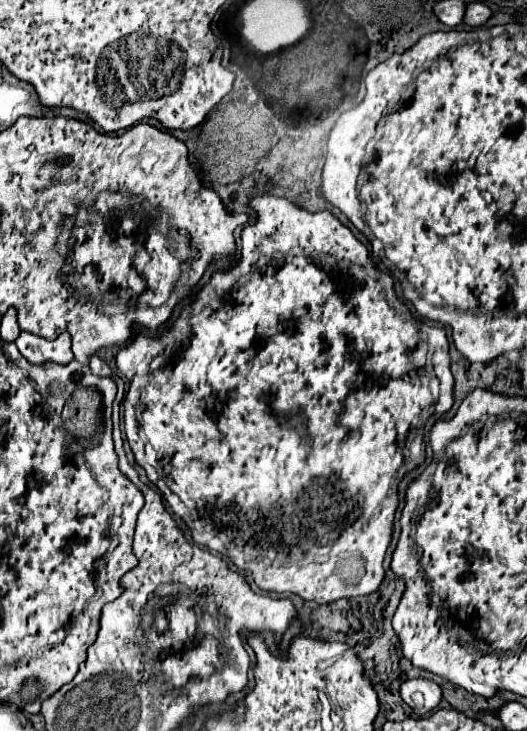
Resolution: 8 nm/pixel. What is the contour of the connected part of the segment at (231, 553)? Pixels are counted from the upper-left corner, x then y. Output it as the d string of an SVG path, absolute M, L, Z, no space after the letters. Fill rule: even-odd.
M263 195L263 197L253 199L251 207L257 213L257 221L245 225L245 229L241 231L243 247L241 247L241 261L237 263L237 267L227 273L217 271L209 279L205 289L197 295L193 305L185 307L175 327L167 331L161 339L151 339L151 337L141 335L120 348L117 354L117 369L129 379L129 393L125 397L125 435L127 435L129 447L135 453L135 463L145 467L147 477L159 487L171 511L179 515L191 529L201 533L201 535L193 535L195 541L207 543L211 549L219 551L221 555L227 555L239 569L251 571L259 589L277 591L277 593L295 593L295 595L301 593L303 599L315 601L319 605L331 603L341 597L369 595L377 591L383 579L383 557L389 547L391 521L393 521L395 507L398 507L399 503L397 485L407 472L415 469L425 459L424 434L423 431L417 430L415 425L419 423L419 427L423 427L423 421L431 413L435 413L437 407L439 407L439 413L445 413L454 403L454 378L450 370L449 340L443 327L419 323L411 315L411 311L401 301L395 299L395 295L383 293L383 285L379 283L379 273L369 273L369 265L373 265L373 261L369 257L367 247L359 243L355 235L351 233L351 229L345 227L329 211L307 213L305 209L293 205L289 199L273 197L273 195ZM419 331L427 336L430 347L433 343L431 361L441 389L441 399L437 399L435 403L429 391L427 373L421 373L421 367L425 367L427 343L425 339L419 337ZM137 401L141 405L141 425L145 425L145 437L157 453L163 475L157 473L155 467L147 465L143 441L139 437L139 427L137 427L137 411L135 411Z

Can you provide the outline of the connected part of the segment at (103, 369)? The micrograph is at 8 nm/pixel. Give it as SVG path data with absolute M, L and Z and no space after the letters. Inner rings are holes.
M93 355L89 359L89 367L91 367L91 373L93 375L101 375L101 377L113 377L113 371L107 367L105 361L101 361L97 355Z

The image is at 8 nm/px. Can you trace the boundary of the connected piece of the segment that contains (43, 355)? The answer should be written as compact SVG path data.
M21 333L15 339L15 345L17 345L19 353L33 365L43 365L43 363L67 365L73 361L69 333L61 333L53 341L45 341L31 333Z

